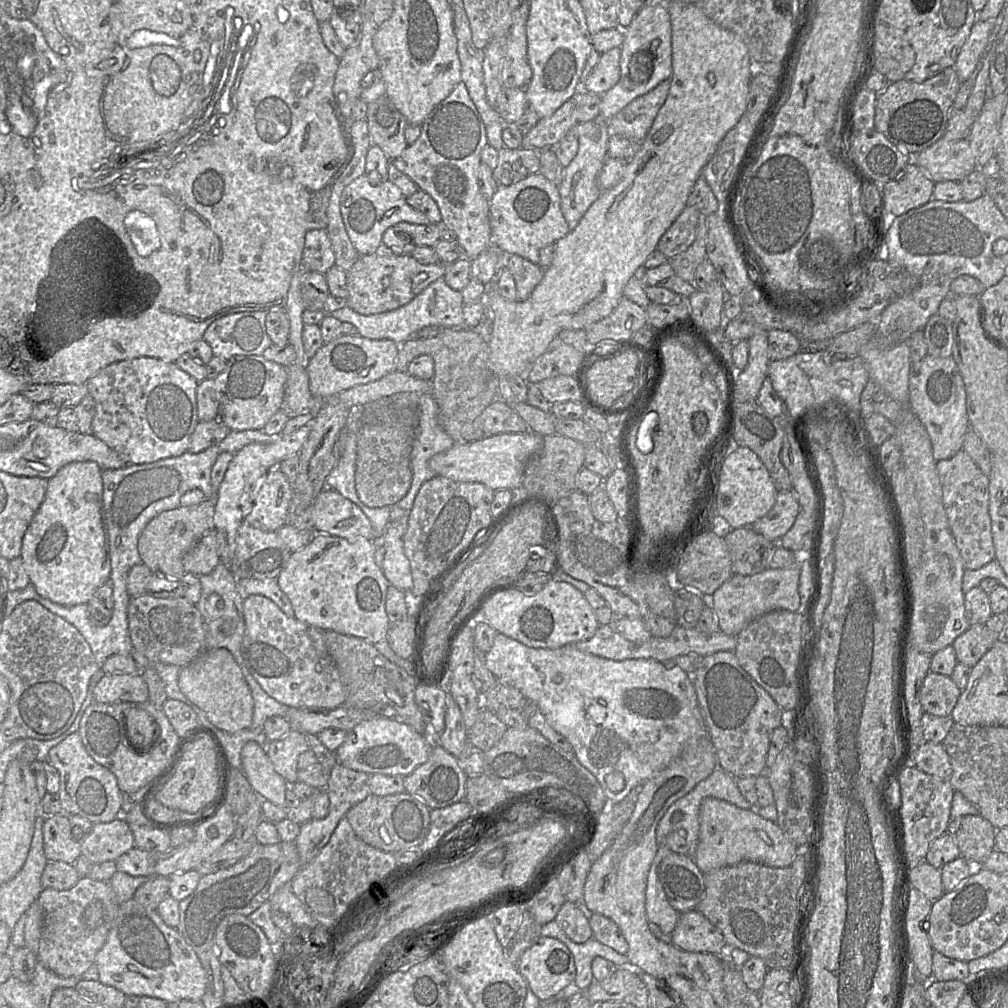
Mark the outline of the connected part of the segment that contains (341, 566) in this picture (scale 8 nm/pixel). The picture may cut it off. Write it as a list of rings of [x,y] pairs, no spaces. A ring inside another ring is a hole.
[[[330,534],[315,536],[305,547],[291,553],[277,577],[278,586],[289,598],[294,618],[318,630],[332,630],[355,636],[375,644],[387,638],[391,623],[386,613],[386,596],[389,582],[374,559],[373,542],[365,537],[337,537]]]

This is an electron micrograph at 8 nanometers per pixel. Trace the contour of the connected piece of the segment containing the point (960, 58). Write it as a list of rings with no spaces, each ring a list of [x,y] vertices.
[[[995,19],[987,21],[976,20],[969,36],[960,49],[953,68],[961,84],[970,77],[983,55],[988,43],[988,38],[994,28],[994,20]]]

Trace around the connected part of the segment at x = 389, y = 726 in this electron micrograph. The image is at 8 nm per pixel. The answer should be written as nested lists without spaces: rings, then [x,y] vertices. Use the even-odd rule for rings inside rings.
[[[383,716],[369,717],[347,732],[345,741],[338,747],[335,754],[342,765],[369,775],[383,774],[389,776],[404,776],[411,774],[418,766],[425,763],[430,755],[433,743],[429,736],[423,736],[397,718]]]

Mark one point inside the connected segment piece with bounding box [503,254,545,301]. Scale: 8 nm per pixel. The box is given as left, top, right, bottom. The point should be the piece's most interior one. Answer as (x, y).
(527, 275)

